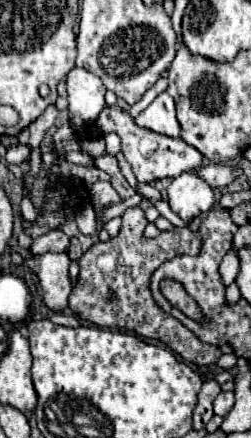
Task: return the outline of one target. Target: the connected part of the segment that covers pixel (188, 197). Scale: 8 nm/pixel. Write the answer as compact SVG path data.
M196 170L180 174L168 186L168 204L182 220L206 214L214 202L214 190L196 176Z

